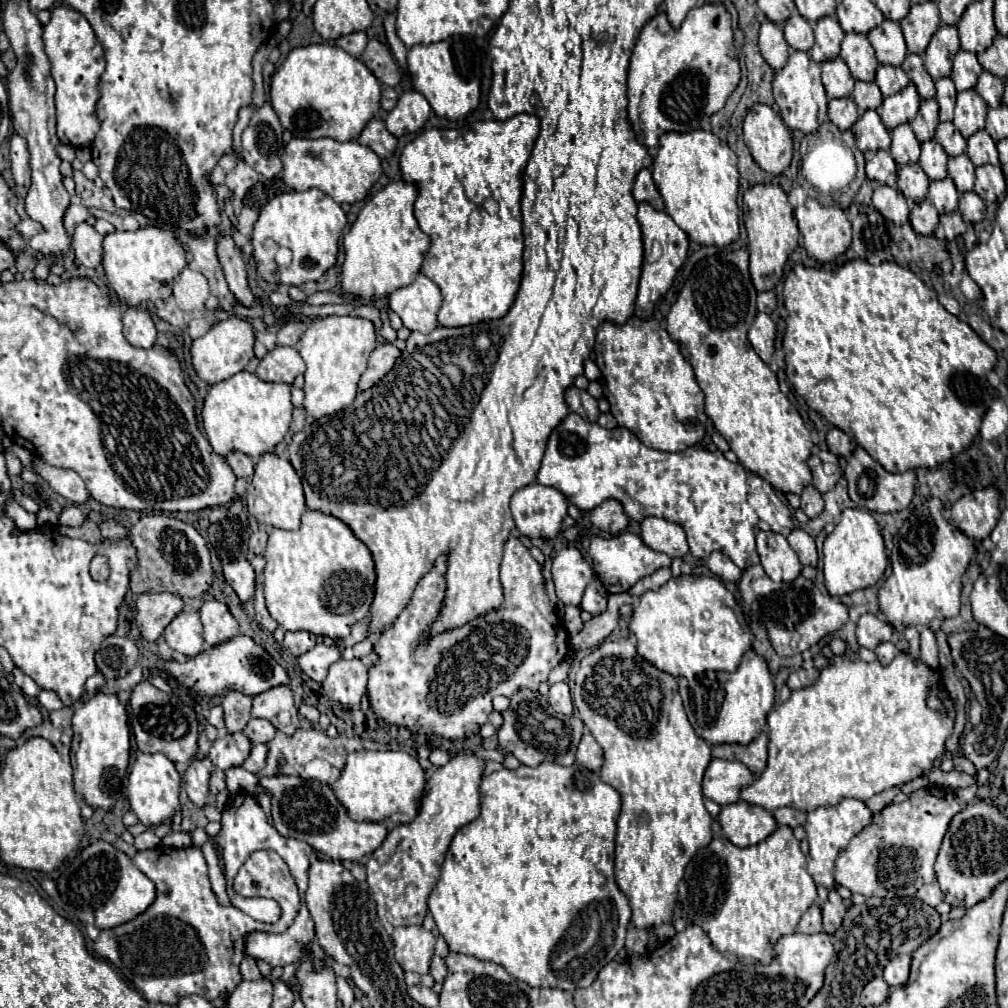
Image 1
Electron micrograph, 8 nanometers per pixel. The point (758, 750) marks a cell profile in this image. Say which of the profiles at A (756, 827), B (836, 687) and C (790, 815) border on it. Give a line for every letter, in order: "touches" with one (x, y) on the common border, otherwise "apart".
A: apart
B: touches (767, 754)
C: apart

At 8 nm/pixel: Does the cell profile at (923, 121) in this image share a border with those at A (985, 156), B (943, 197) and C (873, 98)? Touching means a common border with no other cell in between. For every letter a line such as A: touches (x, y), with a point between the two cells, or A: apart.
A: apart
B: apart
C: apart

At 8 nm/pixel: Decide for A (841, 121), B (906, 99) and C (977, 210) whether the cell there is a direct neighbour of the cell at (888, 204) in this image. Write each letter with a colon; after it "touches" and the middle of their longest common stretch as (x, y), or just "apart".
A: apart
B: apart
C: apart

